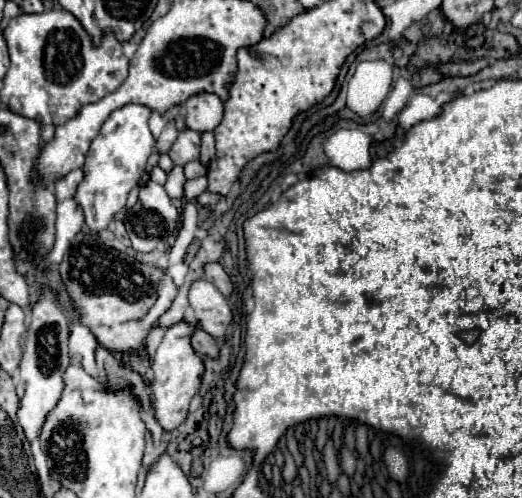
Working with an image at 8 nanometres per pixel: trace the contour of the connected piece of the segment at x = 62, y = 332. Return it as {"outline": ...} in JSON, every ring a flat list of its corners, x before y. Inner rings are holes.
{"outline":[[49,298,37,300,37,304,31,310,31,322,27,328,23,358,19,364,19,382,17,382,17,396,19,396,17,420,23,426,29,442,39,436,39,428,43,426,43,420,61,398,63,372,69,366,67,338,69,338,67,318,59,310,59,306]]}

